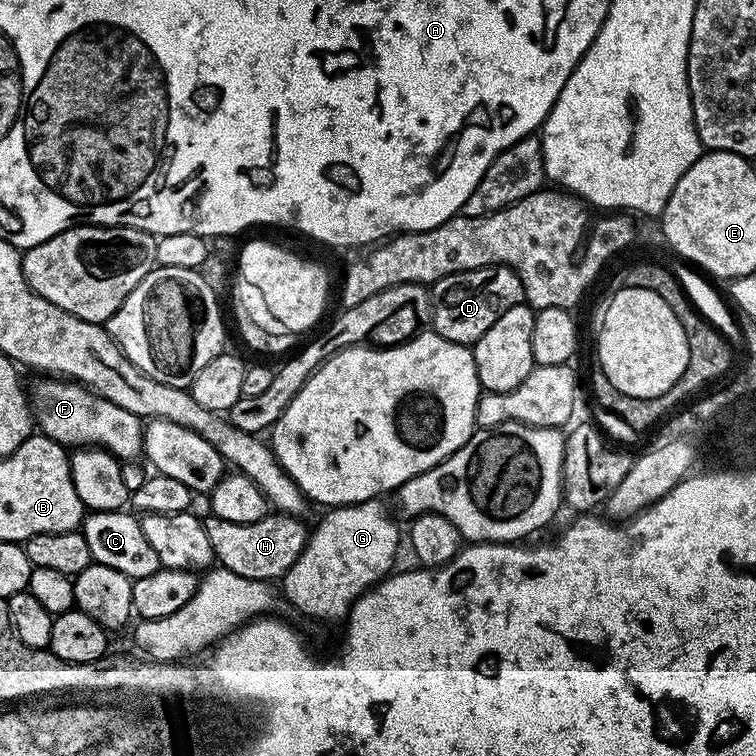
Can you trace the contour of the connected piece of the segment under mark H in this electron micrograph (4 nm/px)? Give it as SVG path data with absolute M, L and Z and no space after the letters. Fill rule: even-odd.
M211 514L203 517L206 538L214 550L216 560L228 571L242 575L244 578L267 582L279 581L298 562L298 554L308 544L309 529L300 525L295 516L269 514L258 522L226 522Z

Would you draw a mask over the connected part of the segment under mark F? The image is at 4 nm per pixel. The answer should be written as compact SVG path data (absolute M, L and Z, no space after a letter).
M40 378L33 388L31 385L30 403L35 427L54 442L104 449L120 462L135 461L144 451L141 417L130 414L130 410L122 410L122 406L114 406L114 402L82 384L63 378Z

